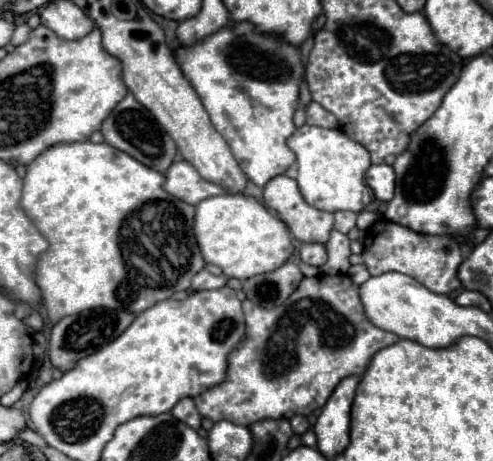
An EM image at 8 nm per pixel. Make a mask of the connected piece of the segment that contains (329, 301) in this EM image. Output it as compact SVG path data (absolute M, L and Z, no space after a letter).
M336 274L304 278L298 290L276 308L262 308L244 300L246 340L230 354L226 380L194 398L200 416L212 422L228 420L240 426L250 426L268 418L292 418L296 414L308 416L316 408L322 408L342 378L350 374L362 376L378 350L400 340L396 334L376 328L366 318L358 290L360 286L354 284L348 274Z

